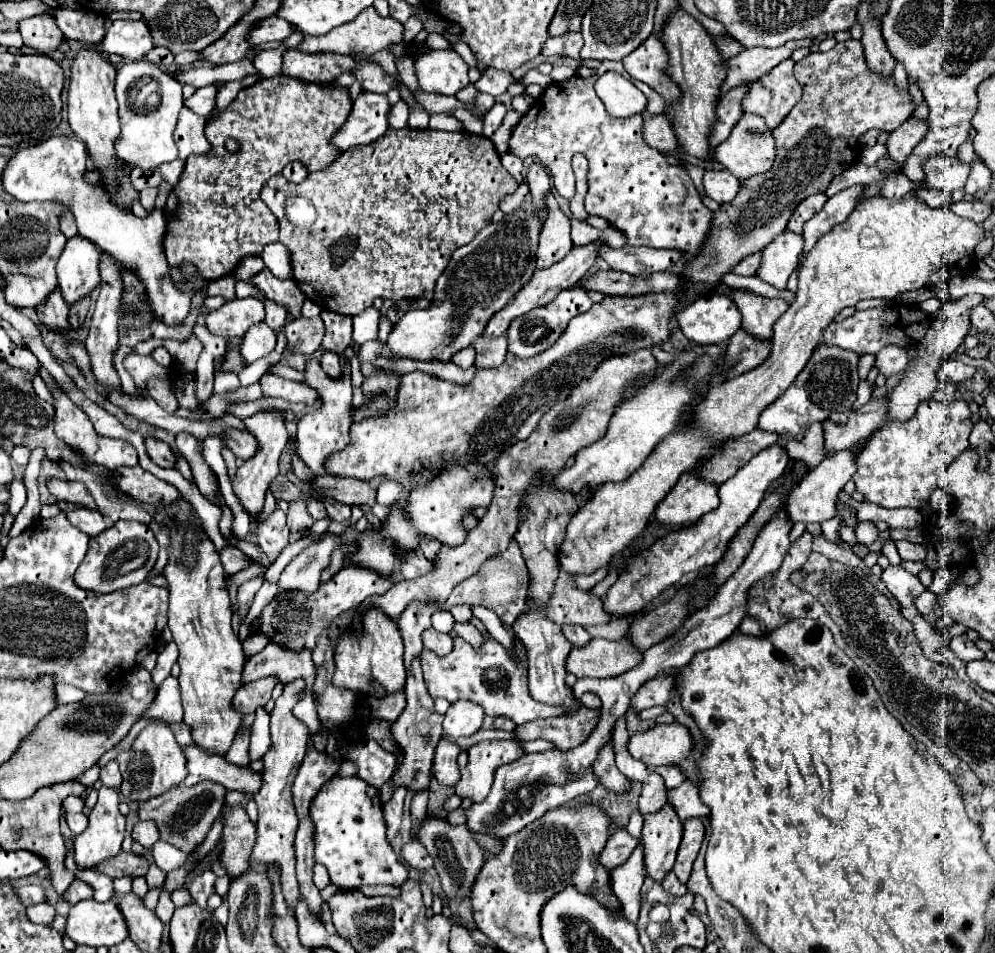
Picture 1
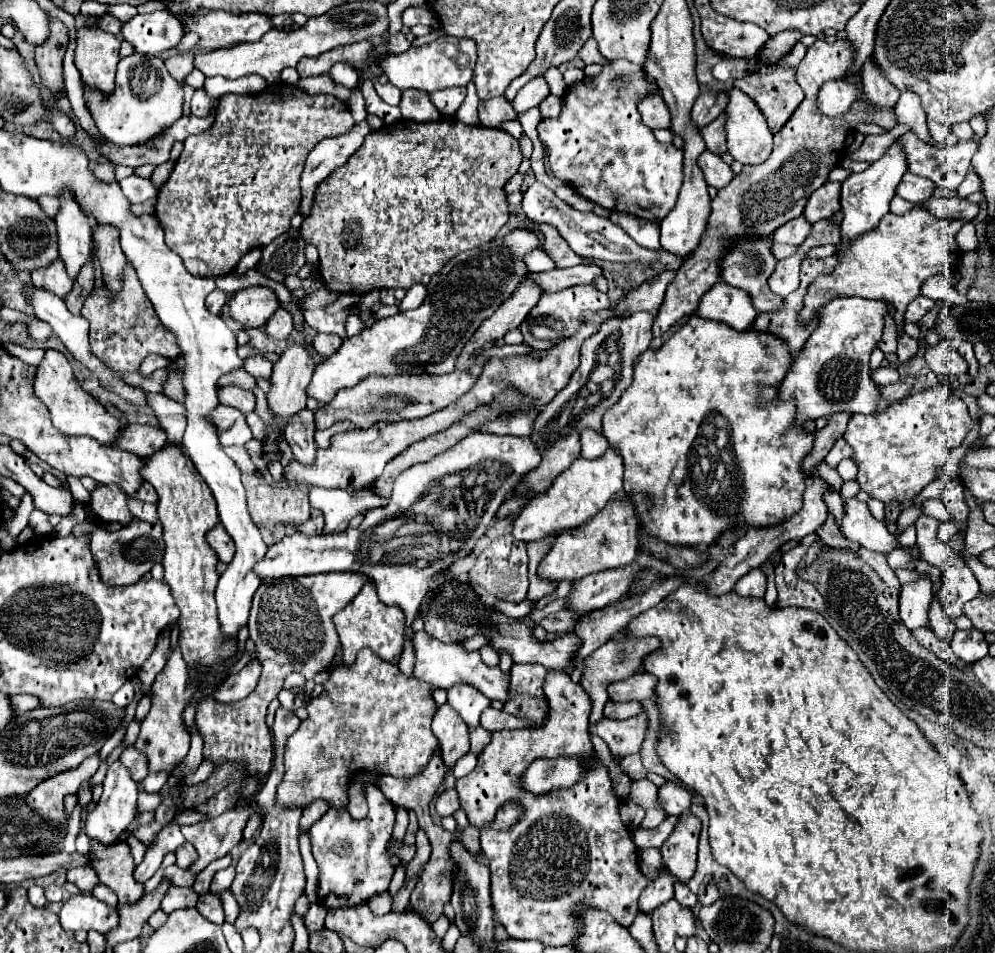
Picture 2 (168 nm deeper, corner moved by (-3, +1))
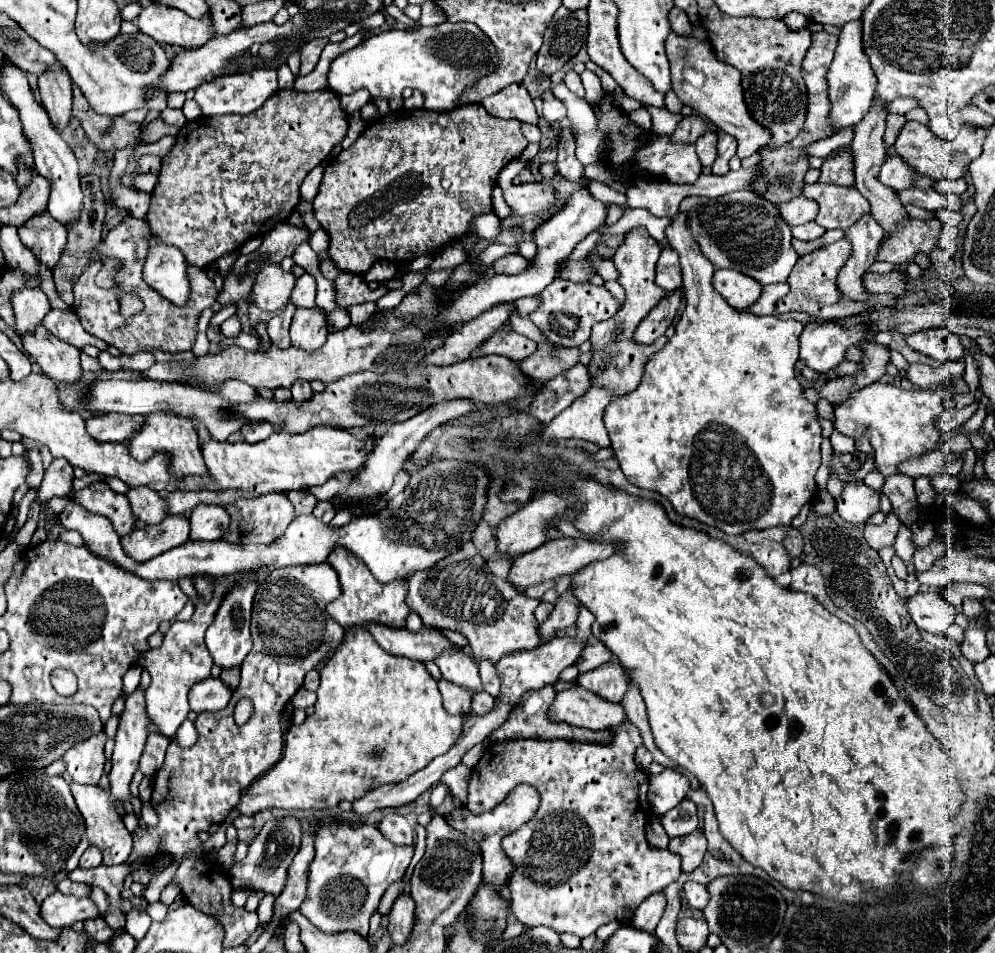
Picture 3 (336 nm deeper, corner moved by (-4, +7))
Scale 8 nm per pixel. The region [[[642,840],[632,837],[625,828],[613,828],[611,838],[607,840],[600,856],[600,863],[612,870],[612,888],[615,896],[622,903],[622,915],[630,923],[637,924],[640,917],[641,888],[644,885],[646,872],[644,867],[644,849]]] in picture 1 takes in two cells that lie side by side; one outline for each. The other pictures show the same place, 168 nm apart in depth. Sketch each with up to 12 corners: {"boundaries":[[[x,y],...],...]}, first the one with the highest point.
{"boundaries":[[[613,828],[600,863],[614,870],[626,863],[642,840]],[[644,849],[612,870],[622,915],[638,923],[645,878]]]}

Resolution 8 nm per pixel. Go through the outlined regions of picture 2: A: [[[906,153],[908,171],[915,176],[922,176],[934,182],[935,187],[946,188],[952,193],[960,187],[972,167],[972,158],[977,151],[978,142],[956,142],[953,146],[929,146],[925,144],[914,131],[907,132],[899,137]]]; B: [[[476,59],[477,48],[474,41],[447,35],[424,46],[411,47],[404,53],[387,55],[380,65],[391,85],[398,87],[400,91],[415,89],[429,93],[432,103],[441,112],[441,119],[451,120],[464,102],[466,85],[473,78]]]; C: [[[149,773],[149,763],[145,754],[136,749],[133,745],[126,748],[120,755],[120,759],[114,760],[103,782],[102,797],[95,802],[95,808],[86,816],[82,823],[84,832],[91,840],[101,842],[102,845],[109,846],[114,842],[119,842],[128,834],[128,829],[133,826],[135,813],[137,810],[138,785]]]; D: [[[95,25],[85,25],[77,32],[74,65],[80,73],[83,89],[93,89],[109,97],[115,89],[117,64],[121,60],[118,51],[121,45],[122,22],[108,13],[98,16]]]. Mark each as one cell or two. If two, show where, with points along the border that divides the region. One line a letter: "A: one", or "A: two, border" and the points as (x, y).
A: one
B: two, border (465, 87), (454, 86), (444, 91), (436, 90), (429, 93)
C: two, border (118, 761), (129, 772), (138, 783)
D: two, border (94, 25), (107, 31), (119, 37)

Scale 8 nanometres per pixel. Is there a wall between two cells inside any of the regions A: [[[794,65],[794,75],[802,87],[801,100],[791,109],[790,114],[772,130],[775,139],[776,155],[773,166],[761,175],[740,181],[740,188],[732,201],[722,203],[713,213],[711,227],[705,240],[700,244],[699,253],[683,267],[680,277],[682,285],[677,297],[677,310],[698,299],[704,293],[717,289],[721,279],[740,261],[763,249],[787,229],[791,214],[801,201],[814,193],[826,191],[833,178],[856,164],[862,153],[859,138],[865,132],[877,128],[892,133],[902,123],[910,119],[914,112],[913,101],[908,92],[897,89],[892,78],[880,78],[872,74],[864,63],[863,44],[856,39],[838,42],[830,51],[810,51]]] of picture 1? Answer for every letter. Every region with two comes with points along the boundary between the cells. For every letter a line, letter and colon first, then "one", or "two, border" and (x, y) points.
A: one

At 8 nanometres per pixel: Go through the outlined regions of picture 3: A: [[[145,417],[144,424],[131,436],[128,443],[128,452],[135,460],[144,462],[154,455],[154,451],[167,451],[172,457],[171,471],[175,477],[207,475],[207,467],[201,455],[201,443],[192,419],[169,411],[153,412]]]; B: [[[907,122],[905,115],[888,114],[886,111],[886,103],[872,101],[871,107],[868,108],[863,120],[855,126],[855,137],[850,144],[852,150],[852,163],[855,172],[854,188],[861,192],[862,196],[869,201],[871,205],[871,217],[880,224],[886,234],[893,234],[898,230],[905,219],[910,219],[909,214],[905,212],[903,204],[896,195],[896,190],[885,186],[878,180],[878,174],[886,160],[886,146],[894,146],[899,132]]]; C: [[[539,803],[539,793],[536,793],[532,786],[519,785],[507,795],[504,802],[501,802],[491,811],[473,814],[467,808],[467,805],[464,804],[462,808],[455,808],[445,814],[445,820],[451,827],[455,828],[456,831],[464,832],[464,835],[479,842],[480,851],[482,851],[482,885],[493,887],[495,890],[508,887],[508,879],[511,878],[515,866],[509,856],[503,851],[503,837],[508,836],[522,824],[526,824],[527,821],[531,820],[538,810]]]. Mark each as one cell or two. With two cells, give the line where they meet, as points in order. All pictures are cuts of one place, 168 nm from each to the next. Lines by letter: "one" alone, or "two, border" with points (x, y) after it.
A: one
B: two, border (888, 114), (884, 119), (885, 129), (882, 135), (882, 142), (885, 146)
C: one

